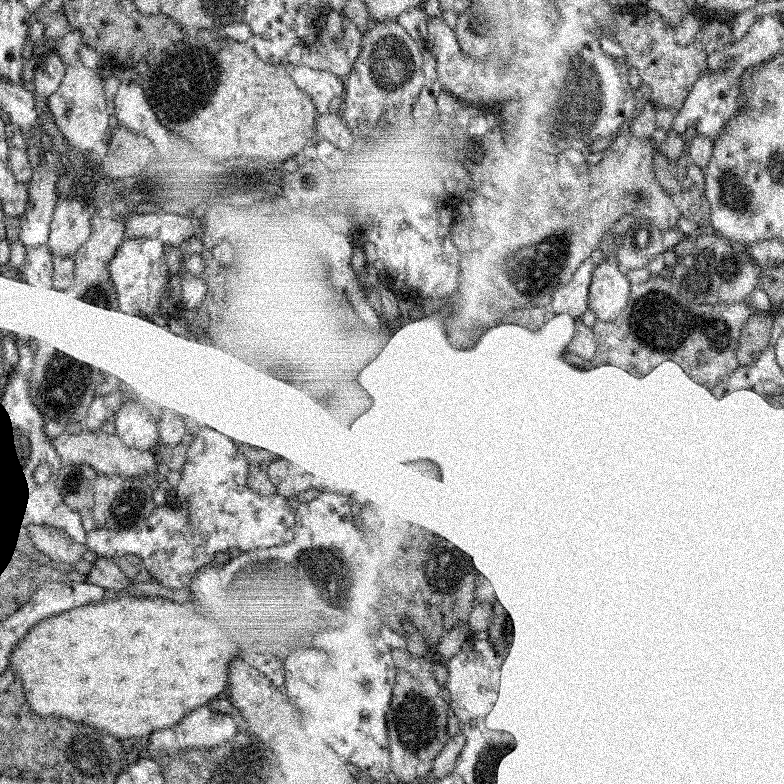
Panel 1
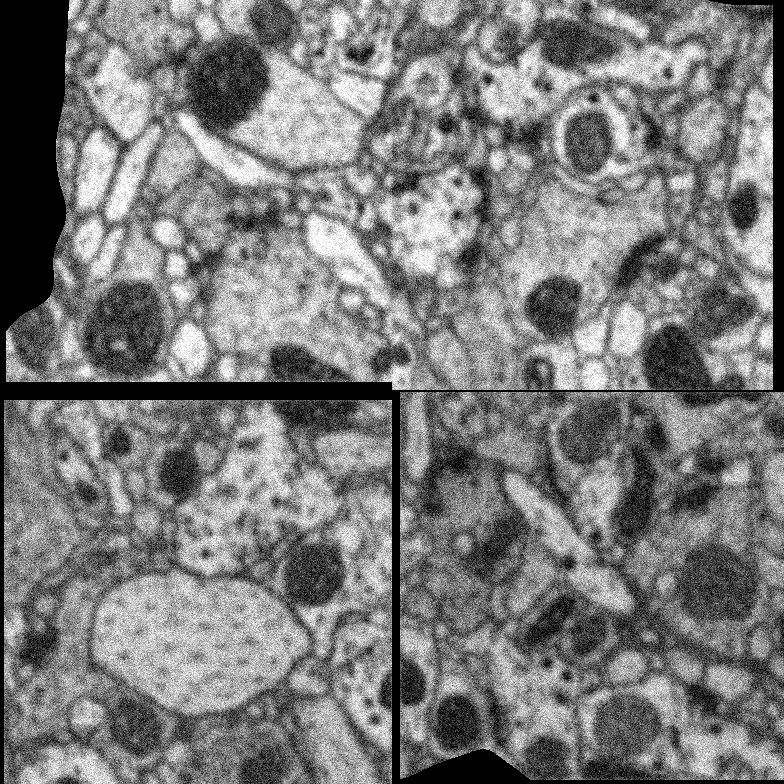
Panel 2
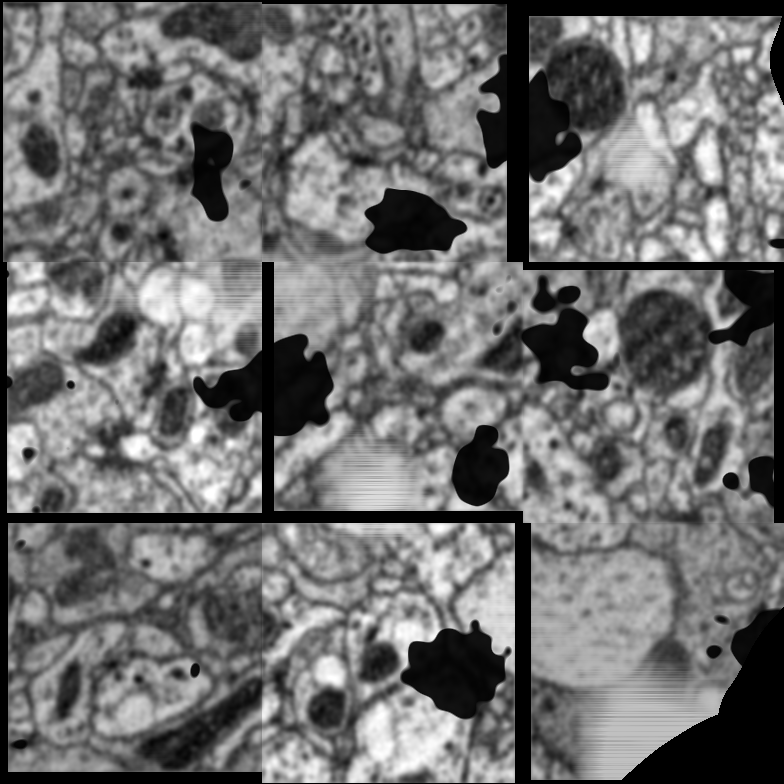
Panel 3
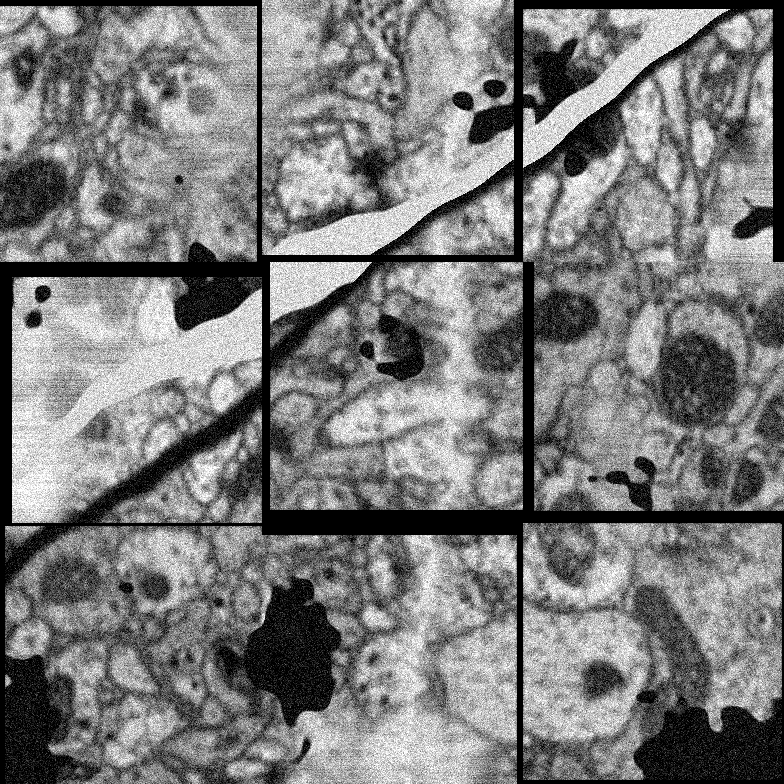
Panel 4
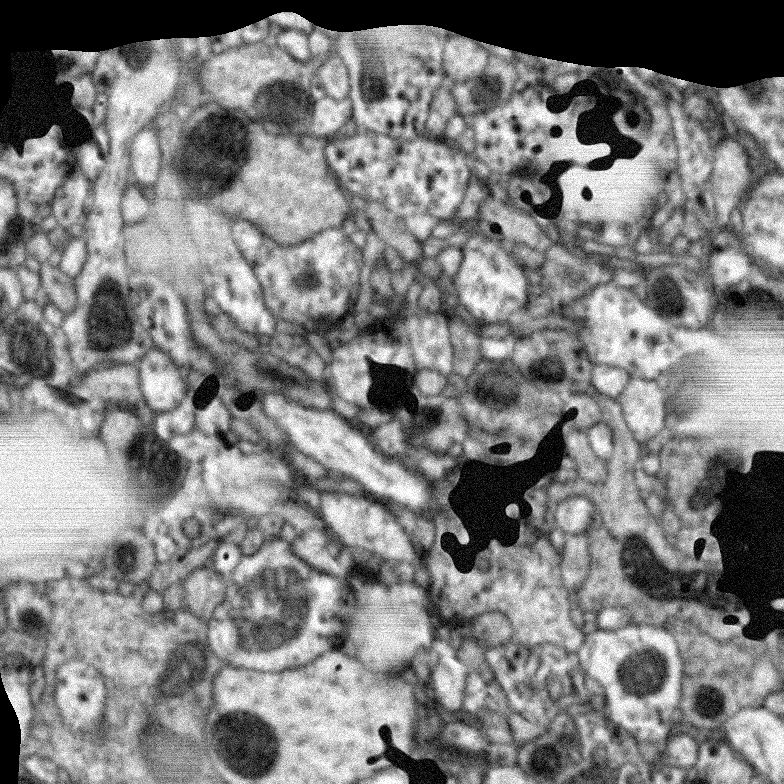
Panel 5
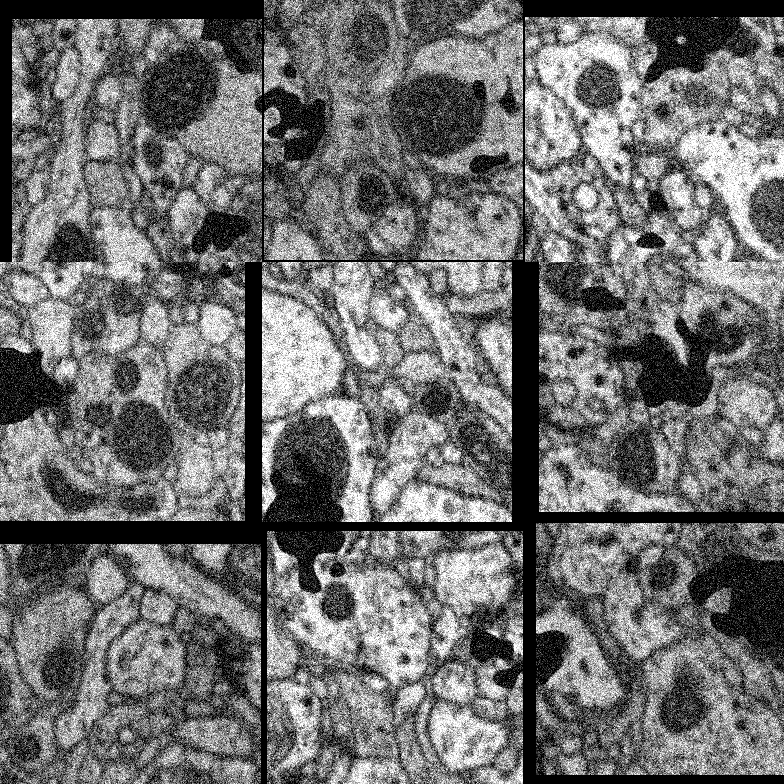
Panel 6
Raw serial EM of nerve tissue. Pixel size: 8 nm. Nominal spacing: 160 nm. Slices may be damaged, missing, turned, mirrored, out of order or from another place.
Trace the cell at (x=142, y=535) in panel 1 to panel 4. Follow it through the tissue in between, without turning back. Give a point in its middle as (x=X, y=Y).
(x=557, y=546)

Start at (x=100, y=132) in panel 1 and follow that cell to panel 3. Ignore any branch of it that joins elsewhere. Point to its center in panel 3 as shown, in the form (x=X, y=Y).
(x=700, y=103)

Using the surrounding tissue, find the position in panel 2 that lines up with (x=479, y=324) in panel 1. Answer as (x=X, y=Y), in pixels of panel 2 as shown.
(x=498, y=361)

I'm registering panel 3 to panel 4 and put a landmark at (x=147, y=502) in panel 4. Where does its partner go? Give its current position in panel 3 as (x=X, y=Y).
(x=157, y=499)

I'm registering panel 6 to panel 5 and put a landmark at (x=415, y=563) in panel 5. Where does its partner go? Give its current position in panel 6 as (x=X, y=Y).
(x=641, y=734)

